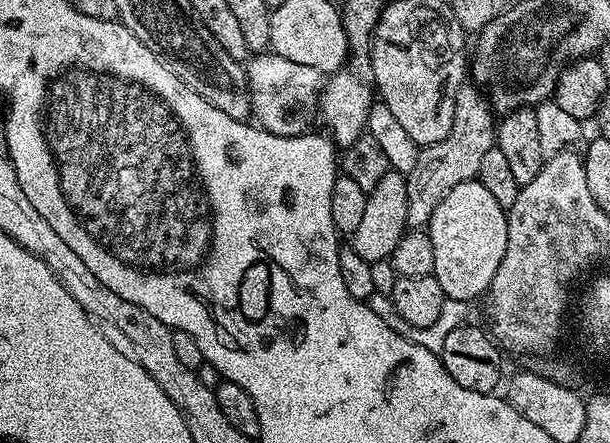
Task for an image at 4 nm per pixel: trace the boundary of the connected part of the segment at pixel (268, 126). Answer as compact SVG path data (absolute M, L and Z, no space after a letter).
M256 54L247 61L248 97L252 107L250 116L259 127L264 128L270 134L279 136L303 136L309 131L308 123L312 116L317 115L320 103L320 90L322 87L322 73L314 66L304 66L301 63L290 62L275 54Z

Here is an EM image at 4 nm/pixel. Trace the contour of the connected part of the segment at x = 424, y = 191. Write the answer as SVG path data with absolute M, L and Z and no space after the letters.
M472 82L461 84L456 92L450 134L446 134L442 142L423 145L418 162L414 162L414 170L406 173L406 218L409 229L423 229L434 214L434 206L438 206L438 202L450 190L454 190L454 186L462 186L462 182L476 179L482 157L486 155L486 150L495 145L497 123L497 117L483 91Z

